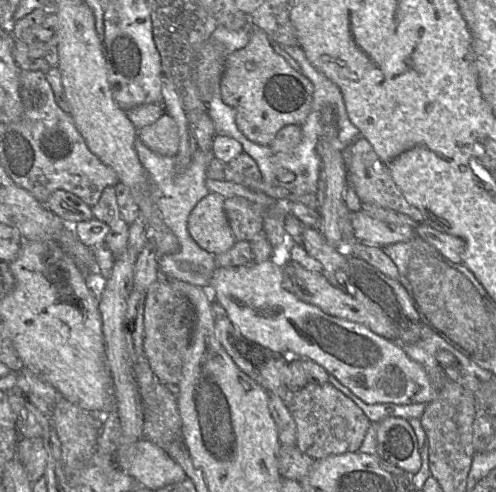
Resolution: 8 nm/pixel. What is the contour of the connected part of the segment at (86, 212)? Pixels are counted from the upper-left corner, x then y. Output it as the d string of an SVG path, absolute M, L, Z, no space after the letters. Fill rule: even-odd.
M64 190L54 191L44 205L55 215L71 224L94 218L91 207L78 196Z

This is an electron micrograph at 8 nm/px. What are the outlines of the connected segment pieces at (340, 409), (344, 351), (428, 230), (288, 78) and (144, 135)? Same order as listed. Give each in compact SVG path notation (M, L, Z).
M329 383L307 384L288 395L287 408L296 425L297 448L315 460L335 454L357 452L371 421L363 411Z
M274 256L273 260L258 264L216 267L206 290L225 308L232 323L247 339L289 357L315 361L367 404L429 404L434 400L437 391L425 368L412 360L400 343L382 337L362 324L328 315L317 306L301 301L283 287L282 265L283 257Z
M419 223L415 234L436 248L442 255L454 263L463 263L465 242L448 233L439 231L429 223Z
M252 28L248 44L227 56L220 85L223 102L236 109L236 124L239 130L250 141L262 146L270 146L277 133L285 126L304 123L311 112L314 92L311 81L276 53L271 42L264 31Z
M167 113L139 130L138 139L151 151L163 156L174 157L179 151L178 127Z

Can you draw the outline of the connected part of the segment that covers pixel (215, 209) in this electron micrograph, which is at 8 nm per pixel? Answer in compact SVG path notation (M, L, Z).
M210 192L194 207L188 218L188 231L195 242L215 256L231 249L236 242L228 221L225 198Z

